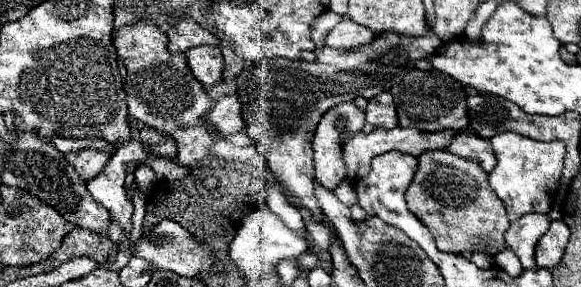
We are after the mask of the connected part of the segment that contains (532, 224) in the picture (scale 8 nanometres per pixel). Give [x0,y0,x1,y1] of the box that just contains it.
[505,214,551,268]

